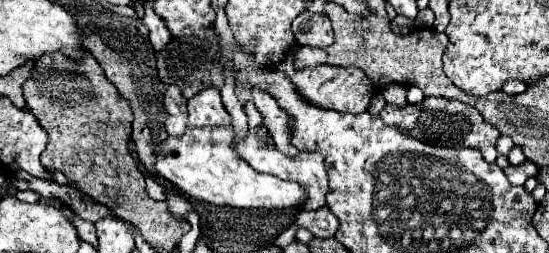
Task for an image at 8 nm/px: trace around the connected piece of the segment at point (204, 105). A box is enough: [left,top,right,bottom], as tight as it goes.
[188,87,232,127]

